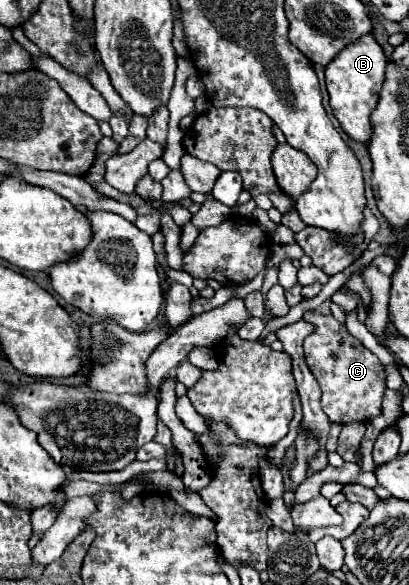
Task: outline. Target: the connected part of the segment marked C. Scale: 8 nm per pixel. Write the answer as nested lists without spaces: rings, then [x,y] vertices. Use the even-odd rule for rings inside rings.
[[[316,311],[304,313],[304,321],[316,329],[304,341],[306,365],[320,383],[324,413],[332,423],[368,423],[382,413],[382,397],[386,391],[386,371],[376,355],[372,355],[362,341],[352,337],[344,323],[338,323],[332,315],[320,315]]]

